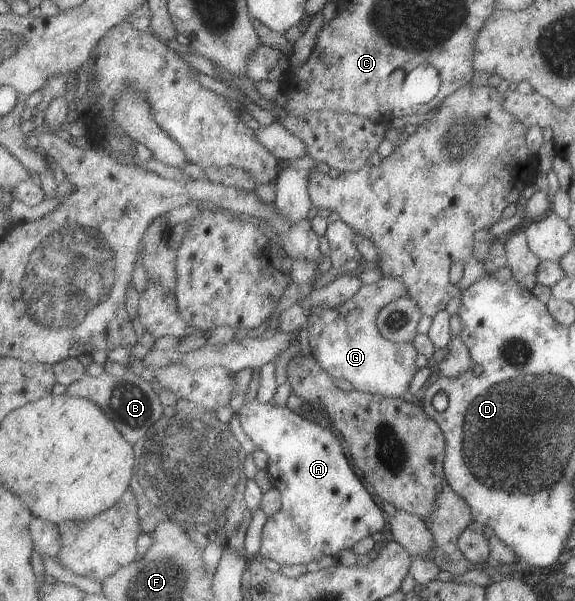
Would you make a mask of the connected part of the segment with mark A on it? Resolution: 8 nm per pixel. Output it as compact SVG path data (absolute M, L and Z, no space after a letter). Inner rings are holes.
M259 399L245 401L238 413L245 432L254 442L256 449L268 454L267 469L273 477L275 487L281 489L284 497L283 511L275 513L265 528L262 559L276 560L281 566L309 565L325 557L337 557L345 549L353 549L359 541L389 528L390 518L381 509L377 499L371 495L363 479L357 475L343 441L334 427L325 427L305 419L291 407L276 405L273 401L261 403Z

